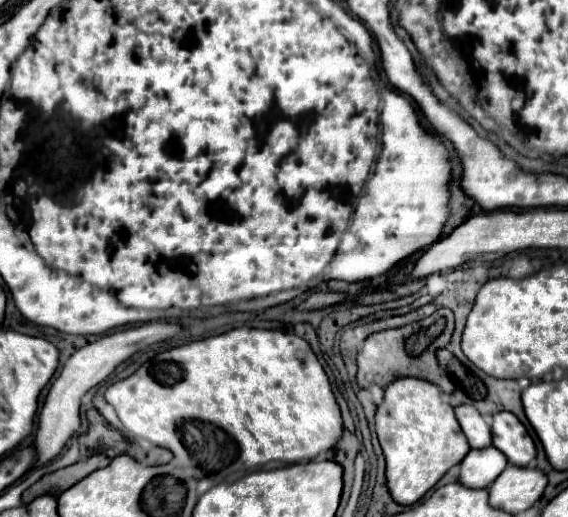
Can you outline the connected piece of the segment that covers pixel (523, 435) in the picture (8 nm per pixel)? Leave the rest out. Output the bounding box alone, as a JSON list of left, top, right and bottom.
[493,411,537,467]

